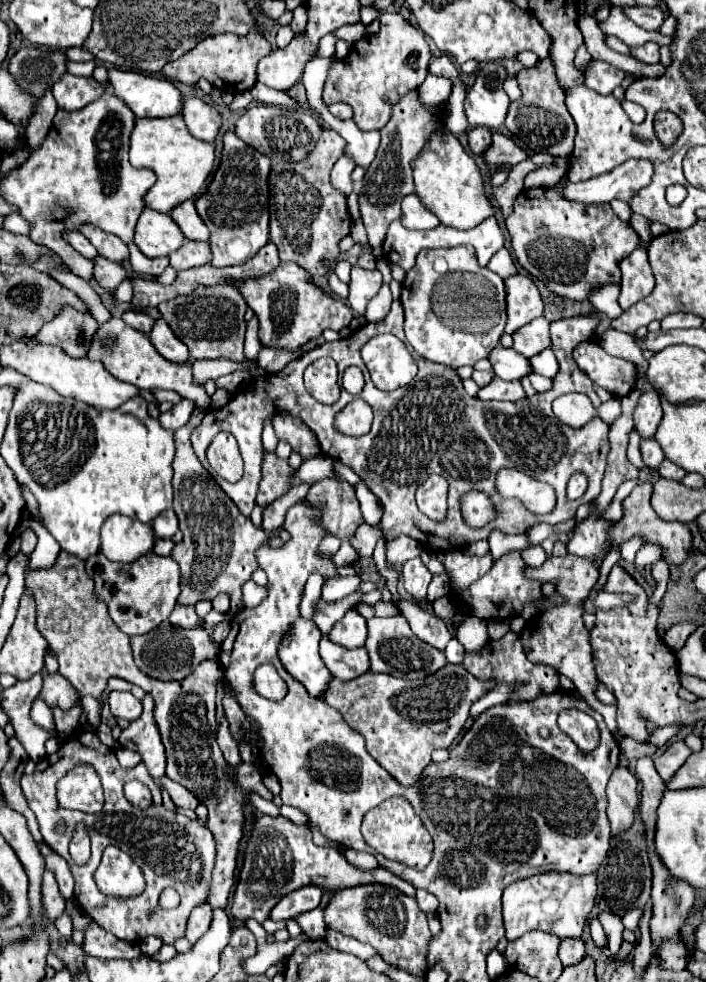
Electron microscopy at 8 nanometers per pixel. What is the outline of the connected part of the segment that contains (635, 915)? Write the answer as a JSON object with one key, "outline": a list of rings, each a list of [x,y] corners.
{"outline":[[[633,908],[633,910],[627,910],[625,916],[623,916],[623,926],[627,930],[637,930],[639,928],[639,918],[641,918],[643,910],[641,908]]]}

